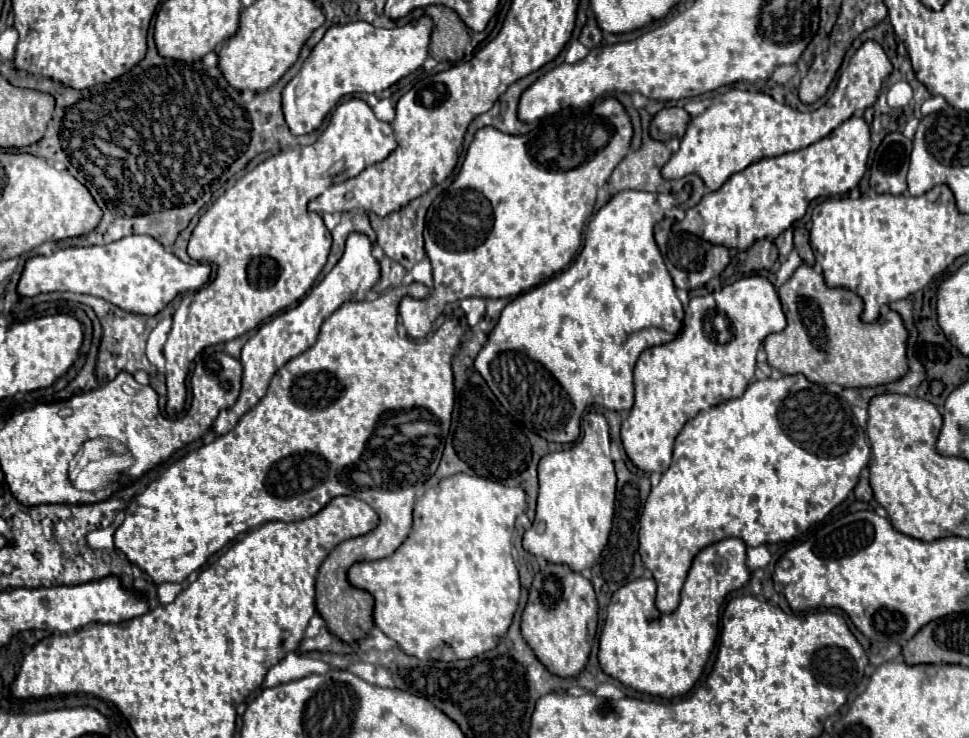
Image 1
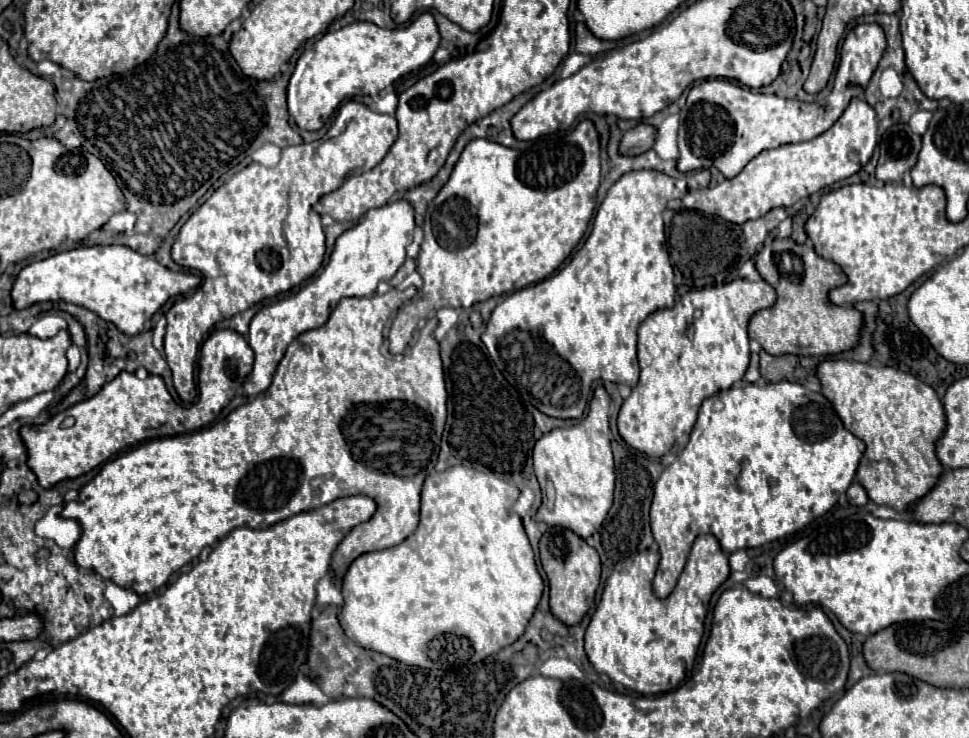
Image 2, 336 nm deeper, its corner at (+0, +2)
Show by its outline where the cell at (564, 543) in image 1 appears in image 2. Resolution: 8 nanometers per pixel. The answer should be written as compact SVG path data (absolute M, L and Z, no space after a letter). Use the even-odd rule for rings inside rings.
M598 386L594 390L590 410L582 422L566 428L554 428L540 436L534 444L536 478L542 488L546 486L546 480L552 480L556 488L552 506L542 504L538 508L536 520L546 522L548 526L570 528L580 538L588 538L590 534L594 534L612 506L614 458L608 436L608 406L610 396L604 386Z

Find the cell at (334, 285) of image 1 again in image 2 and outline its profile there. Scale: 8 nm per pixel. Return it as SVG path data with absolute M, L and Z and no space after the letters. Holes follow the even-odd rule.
M394 200L370 210L356 226L338 236L328 264L316 278L304 284L296 294L262 306L250 322L248 342L254 350L254 366L244 382L244 394L258 396L264 392L270 386L288 344L298 334L326 324L330 312L342 298L370 296L376 292L380 282L388 282L406 260L406 246L414 238L414 228L414 210L408 200Z

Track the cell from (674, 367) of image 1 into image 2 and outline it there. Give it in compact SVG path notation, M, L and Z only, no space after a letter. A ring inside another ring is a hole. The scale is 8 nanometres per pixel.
M732 280L722 286L693 288L686 296L676 300L672 308L652 312L638 328L638 362L640 362L640 382L632 388L632 394L624 400L618 414L618 432L632 448L648 456L664 456L668 452L678 454L690 438L692 426L704 398L728 390L734 382L742 380L748 362L748 320L754 312L770 308L776 302L774 288L760 280Z

